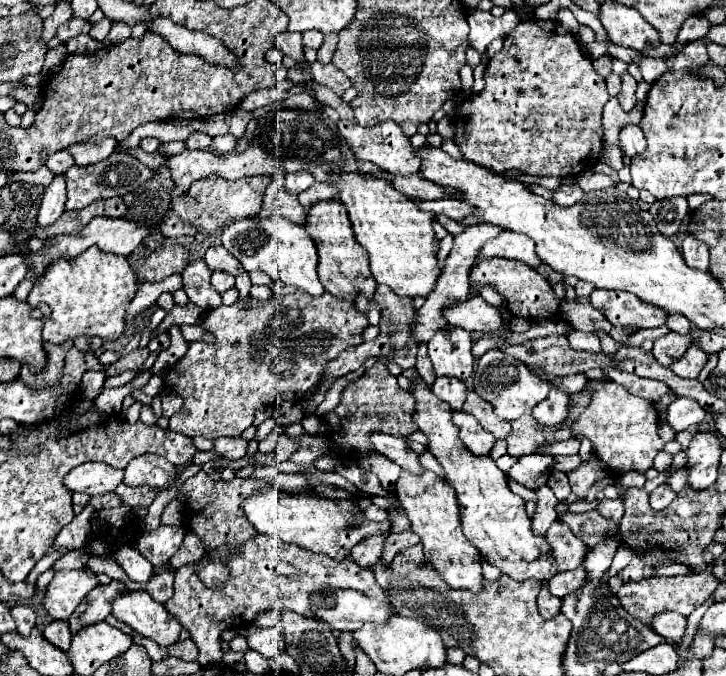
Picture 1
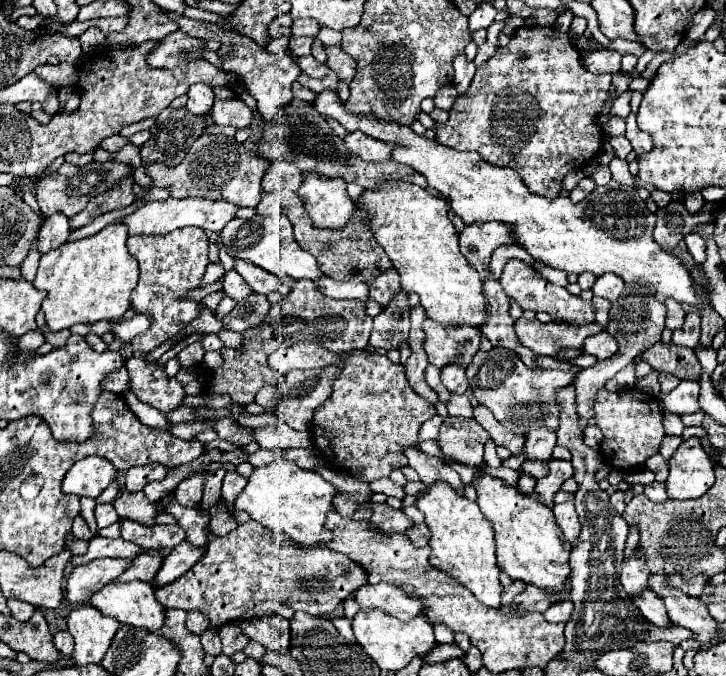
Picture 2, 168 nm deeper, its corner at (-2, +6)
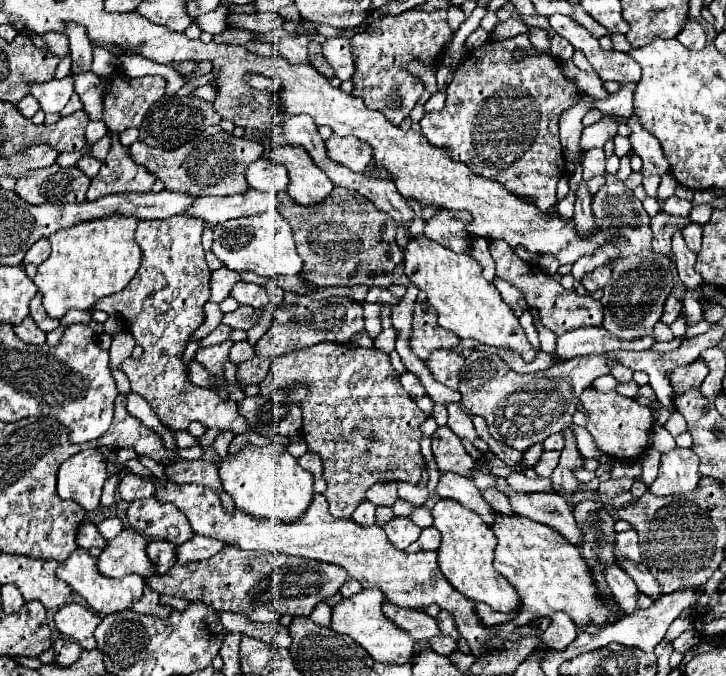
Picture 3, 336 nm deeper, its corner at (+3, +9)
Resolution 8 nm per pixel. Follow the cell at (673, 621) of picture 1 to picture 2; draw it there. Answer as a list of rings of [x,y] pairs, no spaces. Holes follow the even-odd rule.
[[[646,590],[644,594],[640,594],[640,598],[634,598],[636,606],[640,608],[640,612],[644,614],[644,618],[648,618],[648,622],[652,622],[654,626],[670,626],[670,616],[666,612],[666,606],[662,602],[662,598],[656,596],[656,592],[652,594],[652,590]]]

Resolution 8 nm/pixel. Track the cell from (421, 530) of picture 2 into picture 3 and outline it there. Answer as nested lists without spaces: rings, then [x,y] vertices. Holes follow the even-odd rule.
[[[427,527],[421,531],[421,537],[414,543],[411,543],[407,549],[407,552],[412,553],[421,551],[421,549],[427,549],[427,551],[437,551],[439,549],[439,541],[441,541],[441,535],[435,527]]]

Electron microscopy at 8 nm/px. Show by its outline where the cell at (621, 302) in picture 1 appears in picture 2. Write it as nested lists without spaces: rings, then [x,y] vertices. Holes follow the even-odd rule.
[[[604,274],[596,280],[592,292],[594,292],[594,296],[602,296],[610,302],[616,302],[624,292],[624,280],[614,274]]]

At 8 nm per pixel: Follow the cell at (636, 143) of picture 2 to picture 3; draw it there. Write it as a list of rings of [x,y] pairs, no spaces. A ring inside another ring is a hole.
[[[633,115],[629,119],[629,127],[631,127],[631,145],[635,155],[639,155],[643,159],[643,177],[649,175],[663,175],[665,171],[669,171],[669,161],[663,155],[663,149],[659,145],[659,141],[641,125],[639,117]]]

